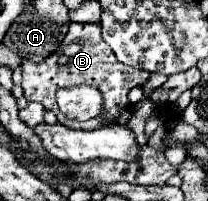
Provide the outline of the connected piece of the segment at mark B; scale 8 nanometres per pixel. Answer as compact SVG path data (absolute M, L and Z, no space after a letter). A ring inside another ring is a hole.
M71 22L67 36L63 38L61 46L51 56L47 56L43 62L37 62L37 64L23 62L21 68L23 68L23 90L25 90L27 102L43 104L45 110L51 110L57 114L57 120L63 126L75 128L75 130L95 130L99 126L117 124L121 112L131 108L131 104L127 100L129 90L145 84L151 76L145 70L129 68L129 66L123 66L121 62L117 62L111 48L101 38L99 24L77 24L77 22ZM81 84L89 84L103 94L103 114L95 116L89 122L71 122L59 112L57 102L55 102L55 92L57 92L57 88L71 88L71 86L81 86Z

